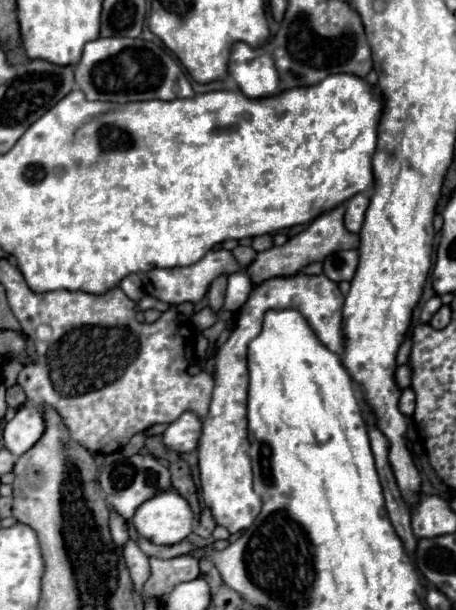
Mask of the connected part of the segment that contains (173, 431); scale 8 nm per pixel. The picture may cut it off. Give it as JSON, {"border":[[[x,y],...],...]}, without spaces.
{"border":[[[186,411],[174,423],[168,425],[168,429],[162,433],[162,439],[166,447],[178,453],[192,453],[198,447],[200,435],[202,435],[202,419],[196,413]]]}

